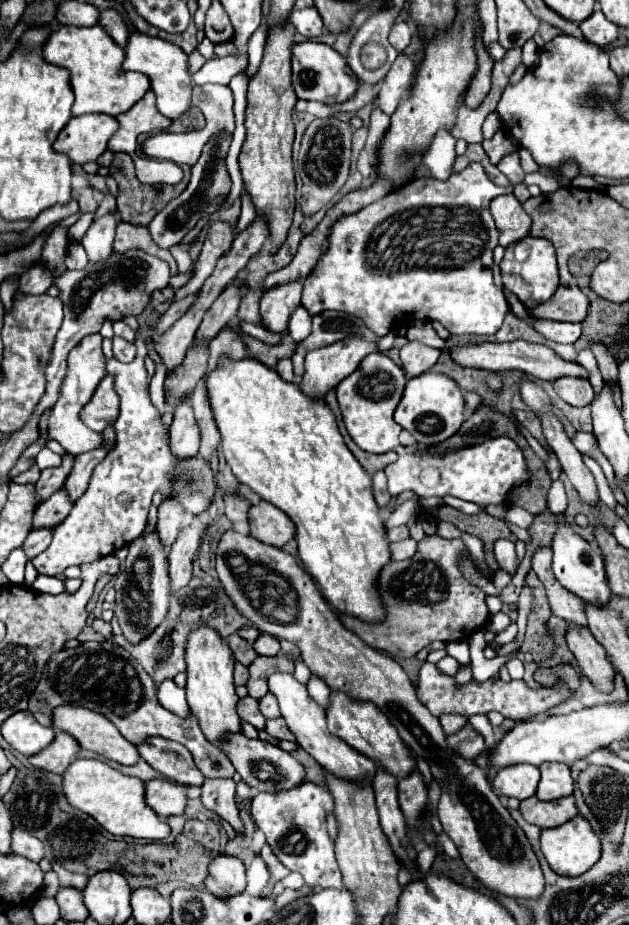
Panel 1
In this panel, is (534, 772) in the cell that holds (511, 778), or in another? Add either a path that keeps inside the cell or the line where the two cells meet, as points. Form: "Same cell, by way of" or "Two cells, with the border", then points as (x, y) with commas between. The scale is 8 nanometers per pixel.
Same cell, by way of (522, 770)

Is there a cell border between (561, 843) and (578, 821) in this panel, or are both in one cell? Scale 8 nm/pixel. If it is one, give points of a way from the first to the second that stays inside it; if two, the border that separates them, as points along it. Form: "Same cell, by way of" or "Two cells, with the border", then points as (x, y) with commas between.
Same cell, by way of (580, 836)

